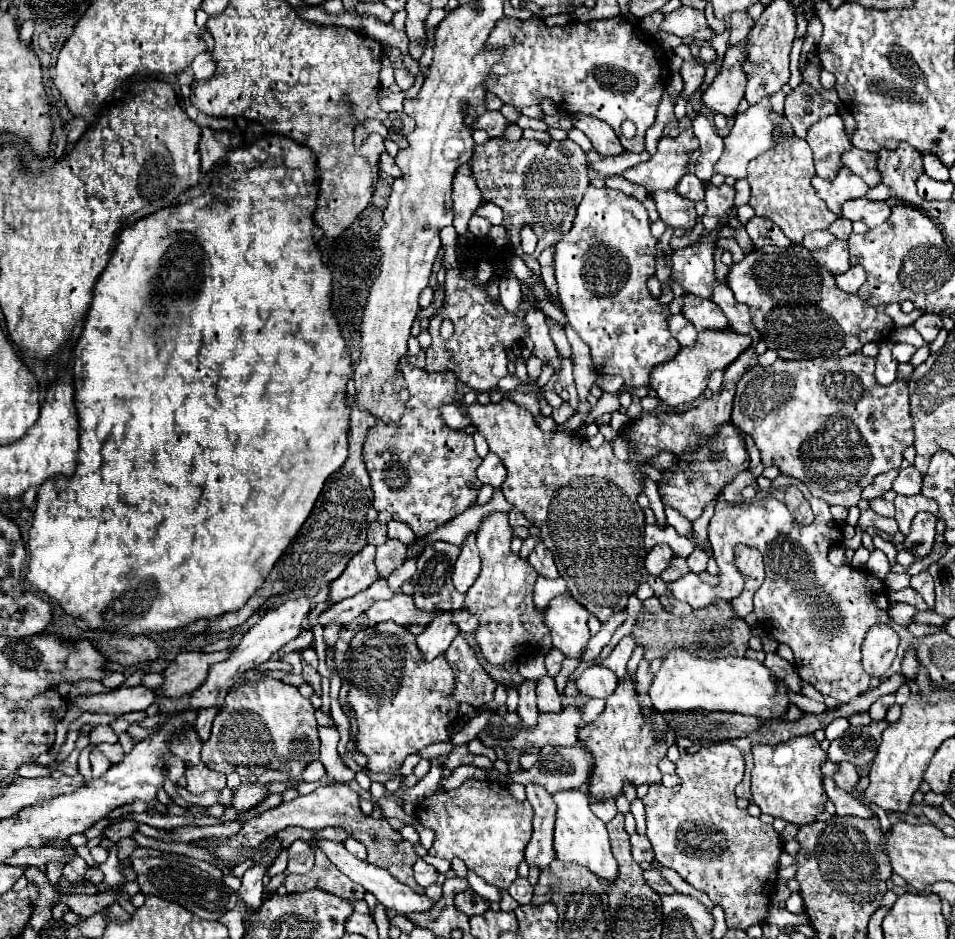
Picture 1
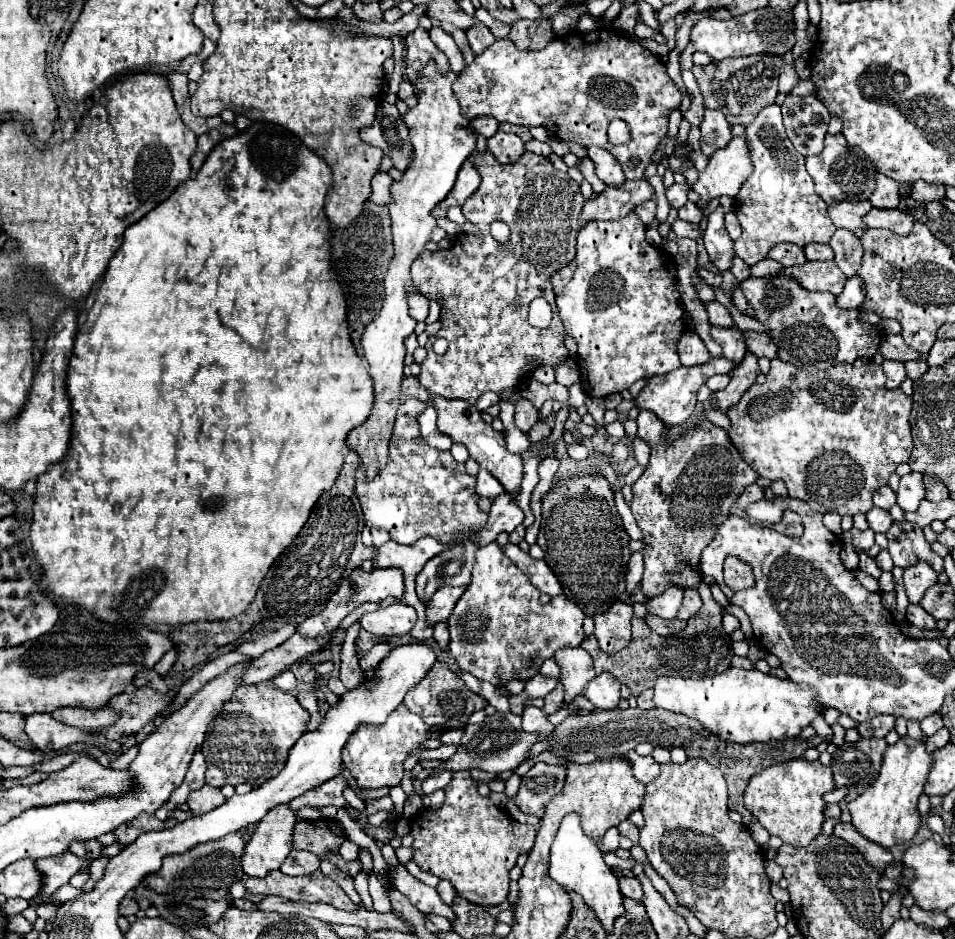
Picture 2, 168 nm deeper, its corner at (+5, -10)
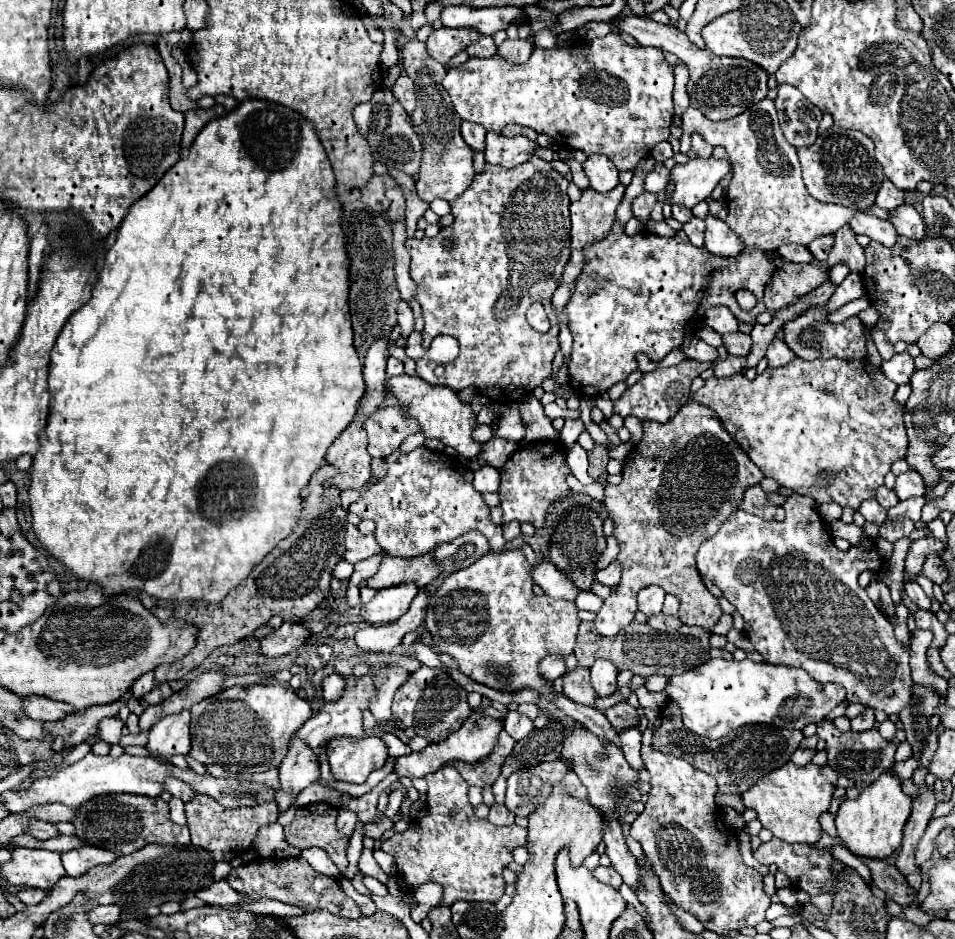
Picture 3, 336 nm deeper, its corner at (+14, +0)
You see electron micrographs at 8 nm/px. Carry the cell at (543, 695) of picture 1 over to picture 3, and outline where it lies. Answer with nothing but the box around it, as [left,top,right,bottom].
[504,710,534,740]

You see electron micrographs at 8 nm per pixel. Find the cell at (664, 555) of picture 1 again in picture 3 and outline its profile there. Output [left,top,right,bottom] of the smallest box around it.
[596,400,764,636]

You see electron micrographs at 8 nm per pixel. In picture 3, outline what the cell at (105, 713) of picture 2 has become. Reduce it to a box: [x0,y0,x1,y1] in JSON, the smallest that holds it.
[22,696,74,722]

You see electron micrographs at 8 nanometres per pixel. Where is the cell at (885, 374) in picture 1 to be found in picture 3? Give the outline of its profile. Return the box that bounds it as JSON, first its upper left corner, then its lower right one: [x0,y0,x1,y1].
[882,352,914,384]

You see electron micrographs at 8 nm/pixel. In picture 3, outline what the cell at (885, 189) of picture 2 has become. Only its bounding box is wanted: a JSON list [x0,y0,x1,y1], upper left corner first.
[876,178,904,210]

